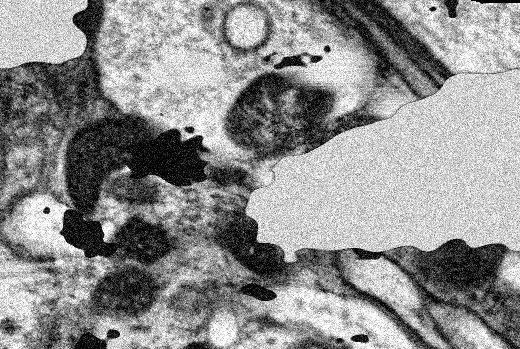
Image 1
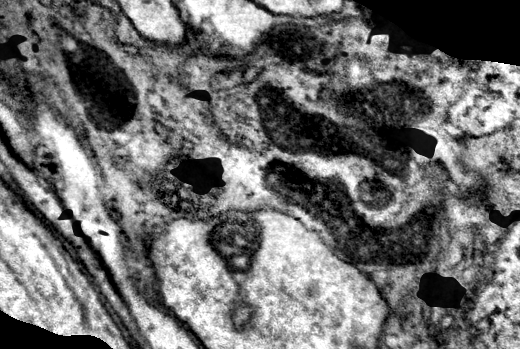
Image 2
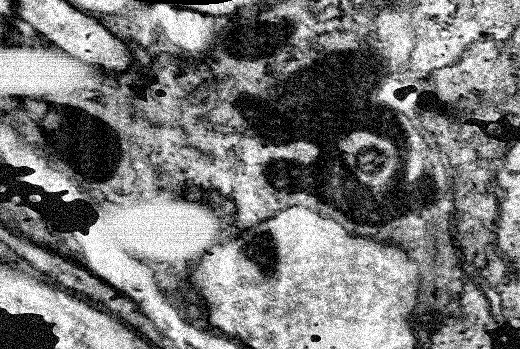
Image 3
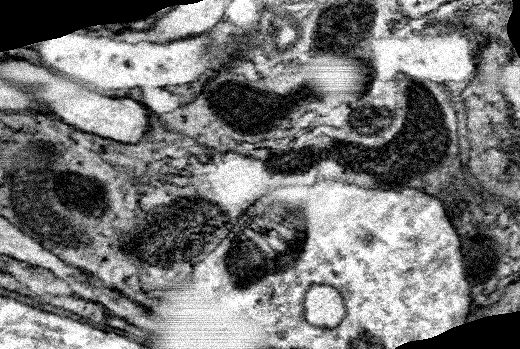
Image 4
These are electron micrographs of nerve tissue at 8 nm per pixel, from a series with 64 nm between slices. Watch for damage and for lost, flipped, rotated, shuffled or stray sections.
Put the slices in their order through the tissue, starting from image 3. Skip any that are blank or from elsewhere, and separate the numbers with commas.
3, 2, 4, 1

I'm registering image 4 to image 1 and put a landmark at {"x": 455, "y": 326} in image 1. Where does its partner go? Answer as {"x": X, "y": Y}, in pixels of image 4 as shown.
{"x": 25, "y": 98}

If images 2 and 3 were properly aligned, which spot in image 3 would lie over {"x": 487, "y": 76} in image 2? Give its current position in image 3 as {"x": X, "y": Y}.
{"x": 445, "y": 10}

